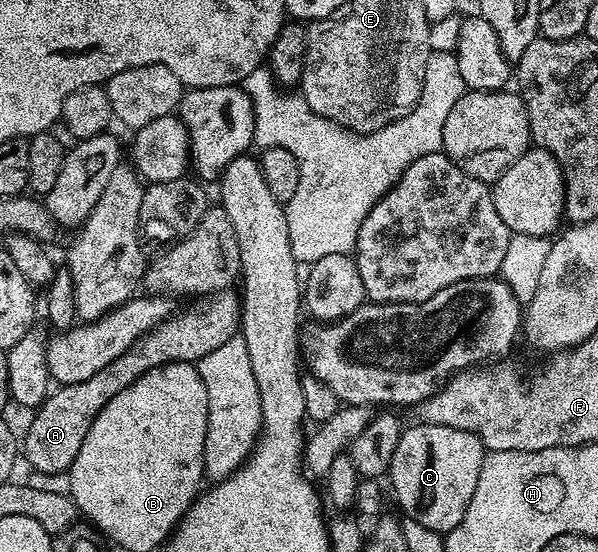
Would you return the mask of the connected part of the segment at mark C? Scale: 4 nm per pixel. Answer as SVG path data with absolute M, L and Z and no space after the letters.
M424 422L414 425L408 425L397 440L389 479L395 489L395 498L404 510L402 513L445 536L461 524L465 508L469 508L469 500L473 500L485 448L473 432L465 432L461 428L445 428L441 424Z

